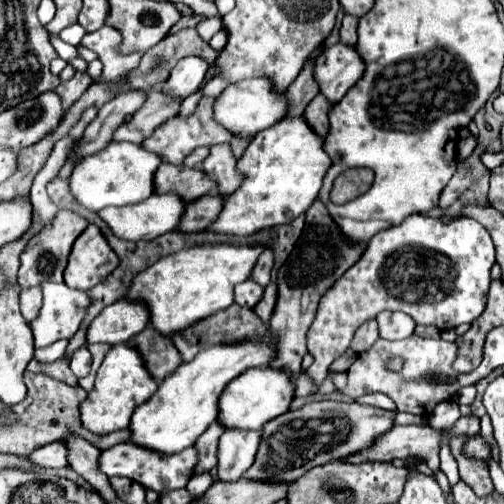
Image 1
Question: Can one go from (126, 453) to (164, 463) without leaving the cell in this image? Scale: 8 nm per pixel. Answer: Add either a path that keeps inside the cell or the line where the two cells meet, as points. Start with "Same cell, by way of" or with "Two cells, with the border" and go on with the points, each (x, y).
Same cell, by way of (145, 458)

